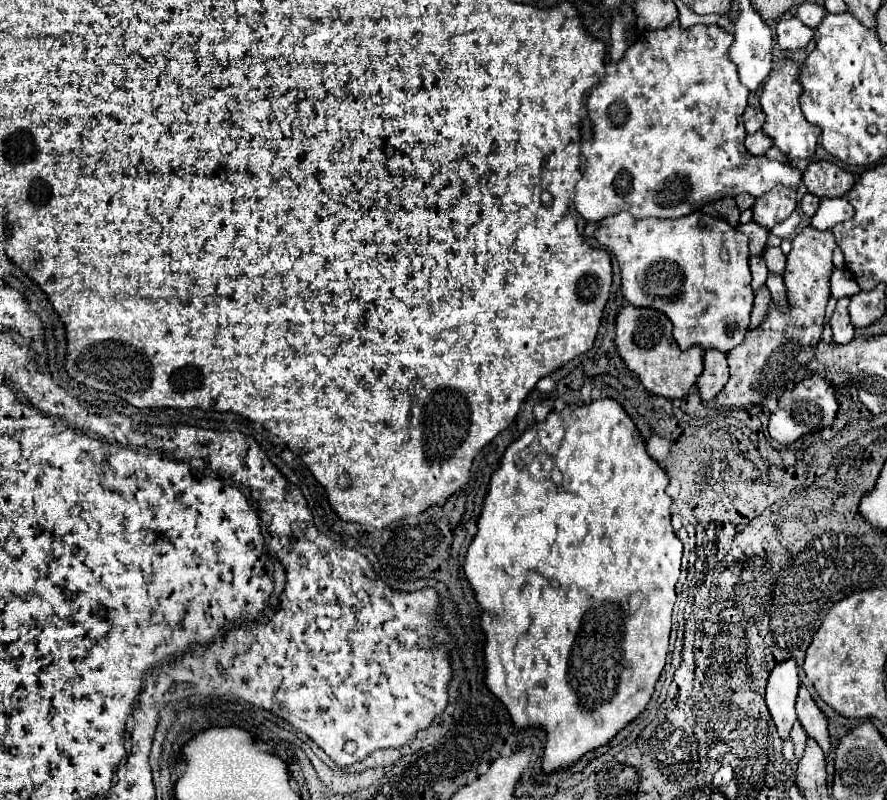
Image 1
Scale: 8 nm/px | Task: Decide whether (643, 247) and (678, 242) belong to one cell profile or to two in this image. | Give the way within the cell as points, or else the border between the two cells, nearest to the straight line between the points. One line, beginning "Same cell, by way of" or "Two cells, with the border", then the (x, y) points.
Same cell, by way of (660, 244)

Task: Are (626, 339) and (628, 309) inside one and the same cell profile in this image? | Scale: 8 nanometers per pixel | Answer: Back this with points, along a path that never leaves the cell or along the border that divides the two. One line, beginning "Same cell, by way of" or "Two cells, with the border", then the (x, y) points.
Same cell, by way of (628, 324)

